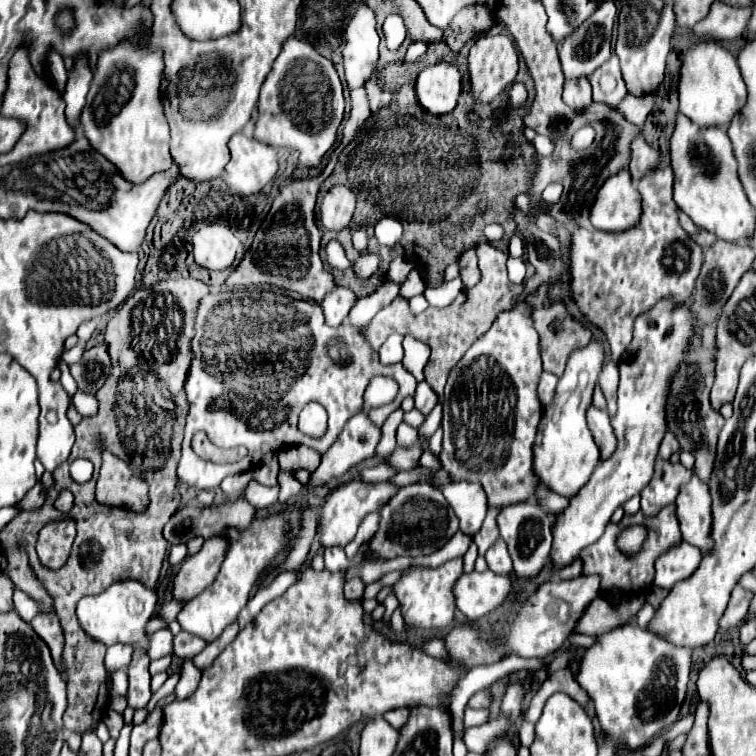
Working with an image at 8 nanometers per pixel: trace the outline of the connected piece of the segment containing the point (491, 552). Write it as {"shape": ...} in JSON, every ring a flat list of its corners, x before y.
{"shape":[[502,539,496,541,486,551,486,561,488,561,488,569,494,573,510,573,512,571,512,559,510,559,506,543]]}

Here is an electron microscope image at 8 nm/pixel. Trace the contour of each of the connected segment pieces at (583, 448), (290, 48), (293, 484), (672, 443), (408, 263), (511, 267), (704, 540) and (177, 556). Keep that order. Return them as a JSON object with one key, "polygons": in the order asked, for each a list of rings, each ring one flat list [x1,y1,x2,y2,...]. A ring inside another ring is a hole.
{"polygons":[[[594,337,586,347,572,351,566,371,556,387,556,395,544,411,544,429,540,443,542,455,534,455,534,469,540,481,546,483,548,489,552,489,558,495,566,497,576,495,576,491,580,491,580,487,588,483,600,459,600,449,586,421,586,411,592,405,592,393,594,387,598,385,598,375,604,367,604,357,606,357,604,343]],[[284,43,282,53,278,55,272,71,268,73,262,91,260,91,260,101,258,101,258,121,254,129,254,137,260,143,266,145,280,145,280,147,292,147,300,153,300,163,308,169,314,169,322,163,324,155,332,149,332,145,338,139,338,127,344,119,344,93,342,93,342,83,338,79,338,73,326,57,322,57,312,45,308,43]],[[292,469,290,471,280,471,278,483,280,483,280,499,278,499,280,505,286,503,286,501,290,501,292,493,300,493,300,489,302,489,302,483,294,477]],[[668,431,668,433,666,433,666,437,662,439,662,445,660,445,660,455,662,455,664,459,670,459,670,455,672,455,674,451,680,451,680,443,678,443,676,435,672,435,672,433]],[[398,255,398,257,390,263,388,275,390,275,390,279,394,279,394,281,398,281,398,283,404,283,404,279,406,279,406,275,410,273,412,267,414,267,414,265,412,265,412,259,408,259,408,257,404,257,404,255]],[[510,257,508,259,508,275,514,283,522,283,524,281,524,273,526,273,526,263,522,257]],[[694,475,690,483,680,489,676,505,684,541,692,543,702,553,708,551,712,545,712,499,708,487]],[[172,545,170,555,168,555,168,563,180,565,184,559,186,559,186,545]]]}

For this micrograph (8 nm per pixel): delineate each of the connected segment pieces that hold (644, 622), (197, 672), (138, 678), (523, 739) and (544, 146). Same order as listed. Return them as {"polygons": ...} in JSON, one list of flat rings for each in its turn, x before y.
{"polygons":[[[645,602,642,609,639,611,637,615,638,625,642,628,647,628,654,615,654,608,648,602]],[[184,659,182,671,180,671,180,681,176,685,176,697,186,699,188,695,192,695,200,683,200,675,202,675,202,669,198,669,192,663,192,659]],[[136,649,132,663,128,667,130,687,128,687,128,705,132,709,142,709,152,697,150,691,150,673,148,673,148,655,144,649]],[[518,723,518,731,520,731,520,743,524,745,524,747,528,747,530,743,532,743,532,737,535,737,534,733,534,725,532,723]],[[540,134,536,135,533,143,536,145,536,152,540,153,540,155,551,155,555,146,550,138]]]}

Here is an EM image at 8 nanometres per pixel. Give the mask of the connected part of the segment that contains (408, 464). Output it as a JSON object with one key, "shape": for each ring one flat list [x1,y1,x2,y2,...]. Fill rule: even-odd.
{"shape":[[418,441,412,447,396,447,396,451,388,457,388,461,398,471,406,471,406,469,412,469,418,463,420,455,422,455,422,441]]}

